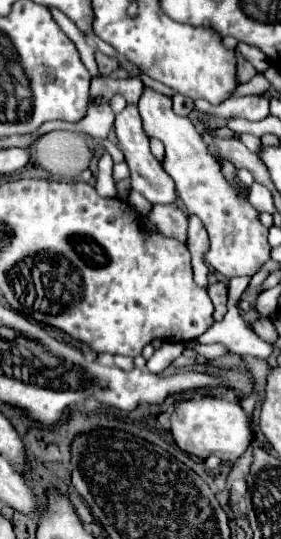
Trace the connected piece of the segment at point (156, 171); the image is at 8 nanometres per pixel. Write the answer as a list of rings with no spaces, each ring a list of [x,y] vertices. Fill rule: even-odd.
[[[126,105],[124,111],[120,111],[116,115],[116,137],[118,137],[118,147],[124,153],[124,159],[130,167],[130,185],[134,191],[138,191],[142,197],[146,197],[152,205],[156,203],[172,203],[176,201],[176,191],[174,191],[174,181],[172,177],[168,177],[168,173],[164,171],[162,163],[150,153],[148,147],[148,135],[142,129],[142,121],[138,115],[138,107],[136,105]]]

